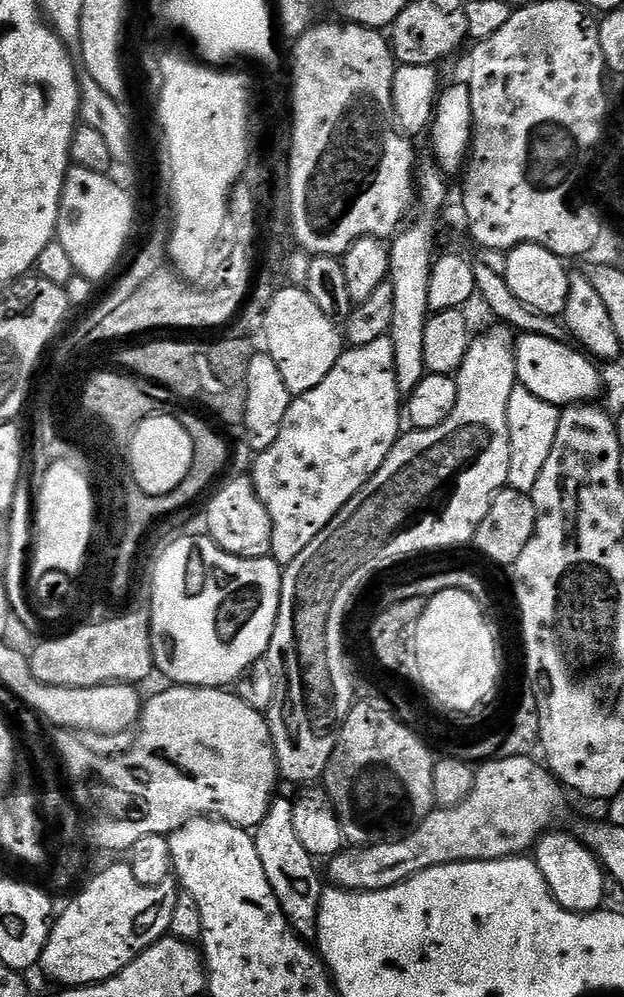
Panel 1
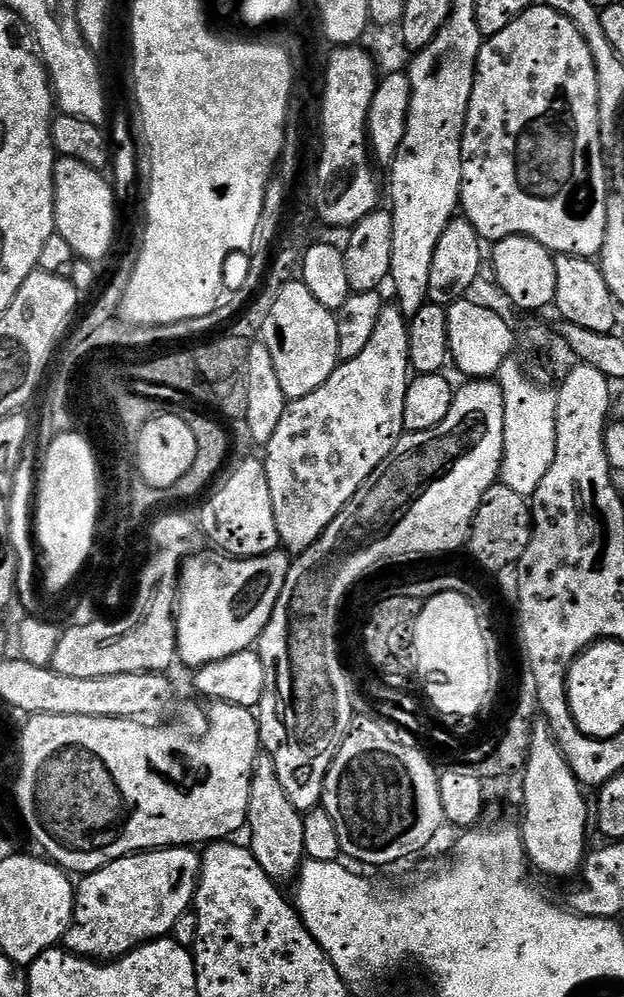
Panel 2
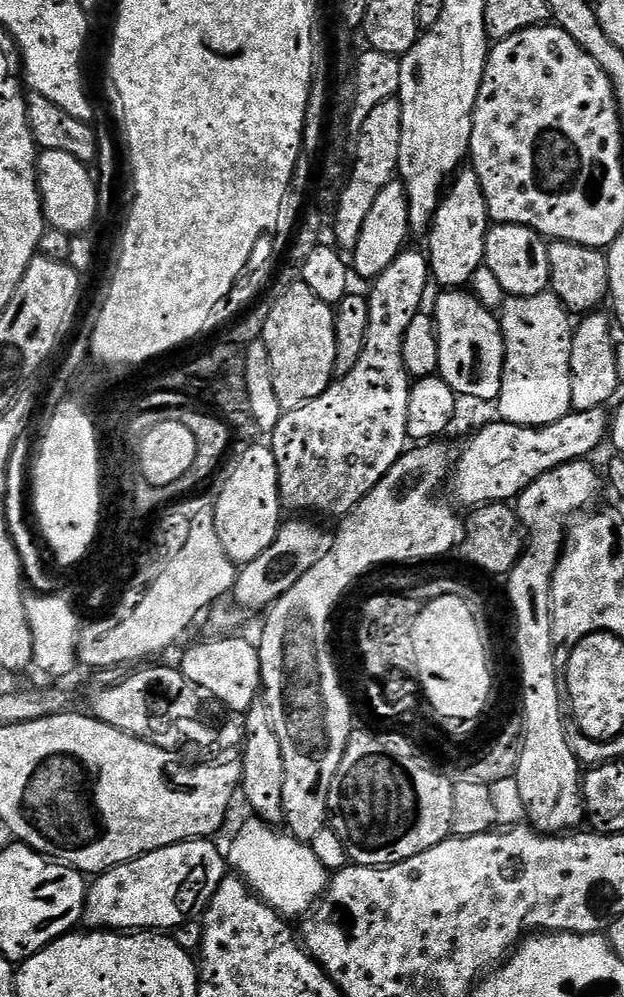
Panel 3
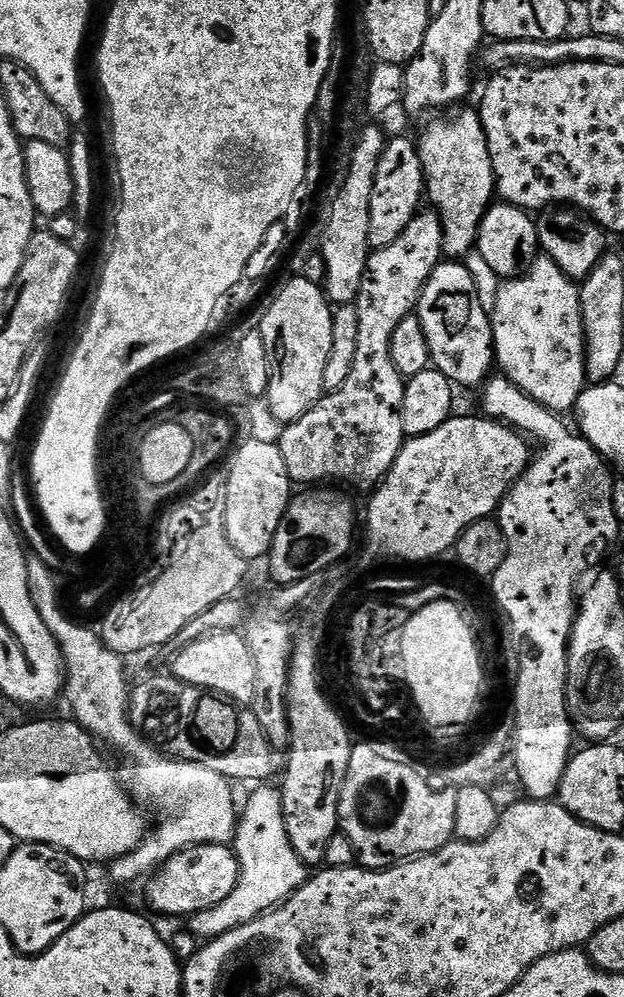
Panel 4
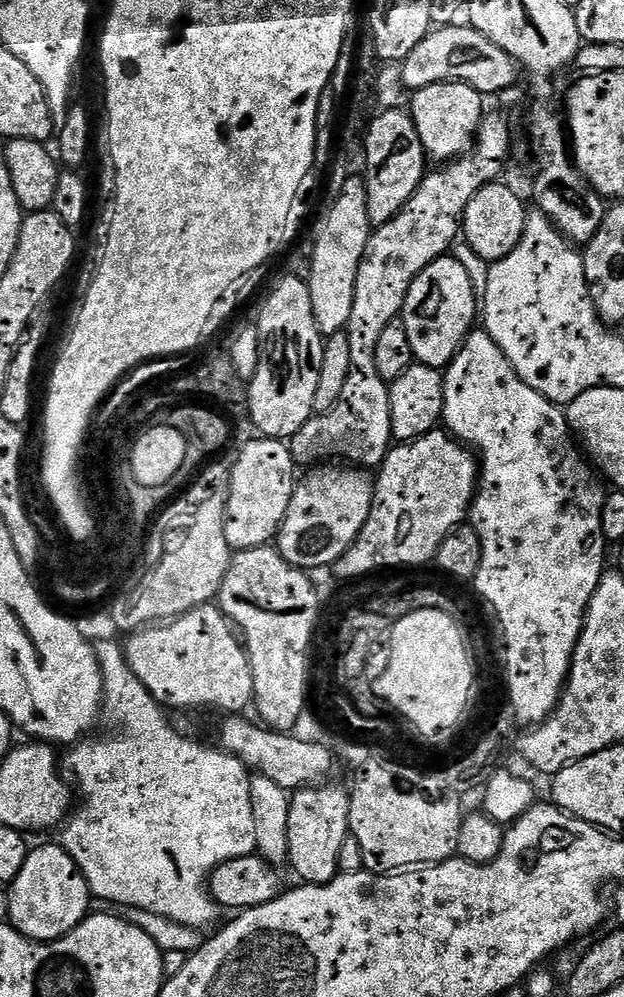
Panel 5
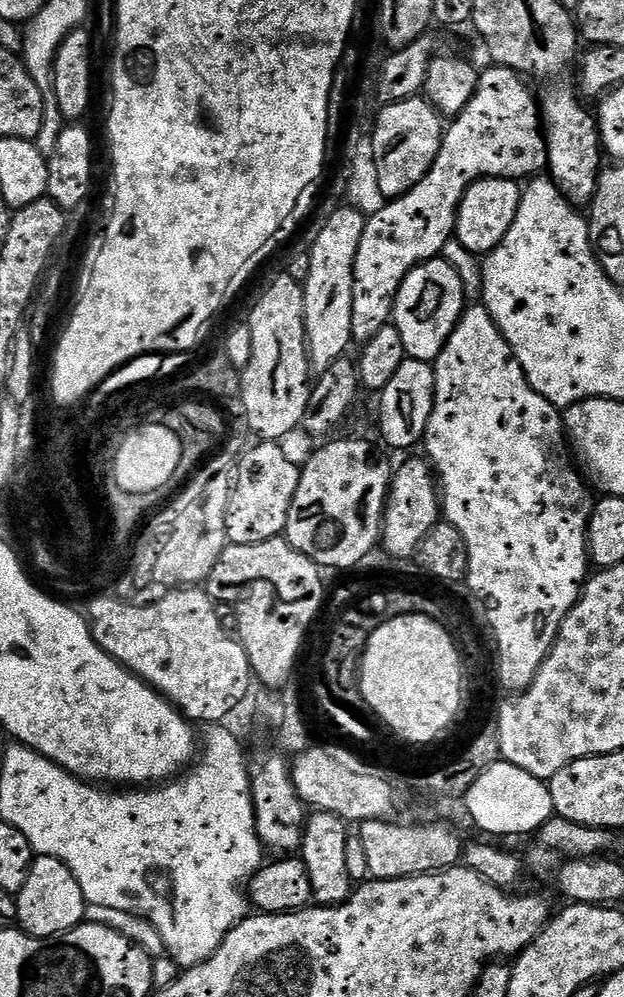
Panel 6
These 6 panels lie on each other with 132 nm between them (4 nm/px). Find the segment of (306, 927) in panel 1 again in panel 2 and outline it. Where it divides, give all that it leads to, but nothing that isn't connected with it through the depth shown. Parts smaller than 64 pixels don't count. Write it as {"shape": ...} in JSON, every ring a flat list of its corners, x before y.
{"shape":[[267,754,261,755,250,782,246,832,252,835,250,847,258,866,266,870,270,879,283,882,283,880,295,881,299,877,300,865,306,859,302,842,303,825,303,815,294,806,294,802,286,798,286,790,282,790,282,782,278,782,278,770,274,770,272,757]]}

